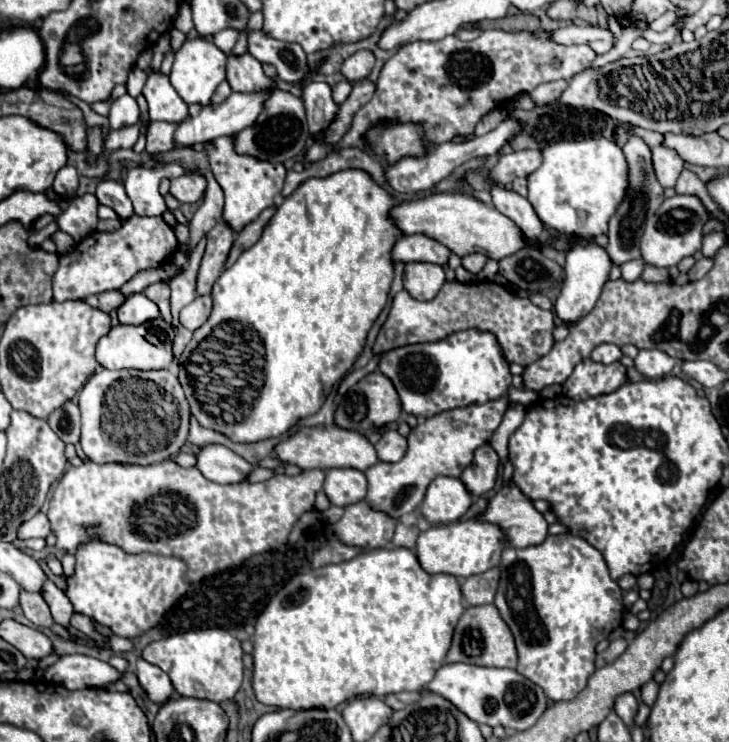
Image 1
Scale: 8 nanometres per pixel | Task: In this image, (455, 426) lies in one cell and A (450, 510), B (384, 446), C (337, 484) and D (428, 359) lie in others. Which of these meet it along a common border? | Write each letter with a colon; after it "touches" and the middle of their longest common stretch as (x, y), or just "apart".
A: touches (430, 483)
B: touches (400, 458)
C: touches (367, 486)
D: touches (464, 406)

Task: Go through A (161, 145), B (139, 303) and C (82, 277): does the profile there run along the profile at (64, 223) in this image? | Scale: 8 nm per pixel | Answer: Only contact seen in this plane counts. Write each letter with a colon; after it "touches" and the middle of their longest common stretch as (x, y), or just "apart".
A: apart
B: apart
C: touches (85, 237)

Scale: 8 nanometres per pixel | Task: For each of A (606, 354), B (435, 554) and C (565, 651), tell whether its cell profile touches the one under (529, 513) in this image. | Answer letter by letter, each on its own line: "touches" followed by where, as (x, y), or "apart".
A: apart
B: touches (498, 527)
C: touches (528, 546)

